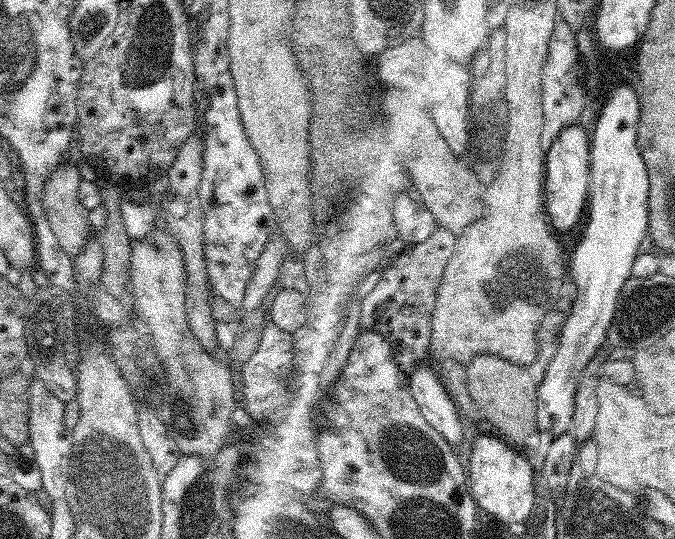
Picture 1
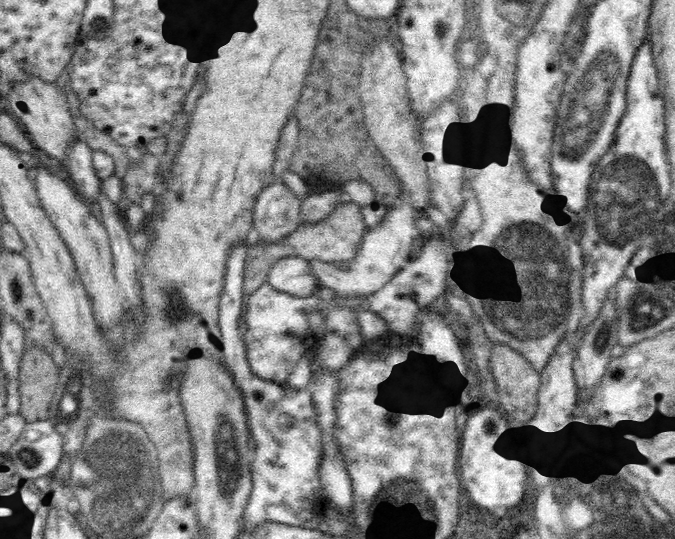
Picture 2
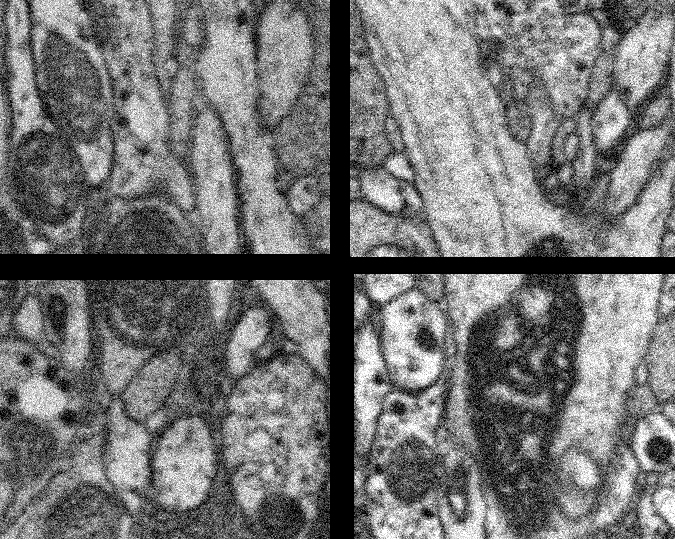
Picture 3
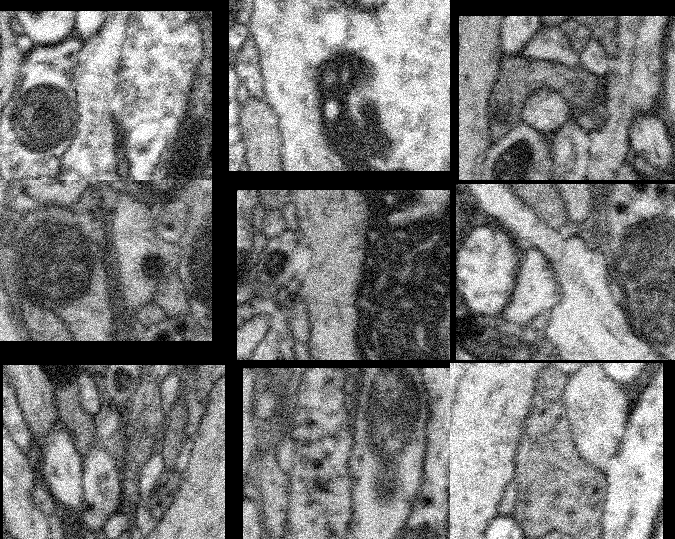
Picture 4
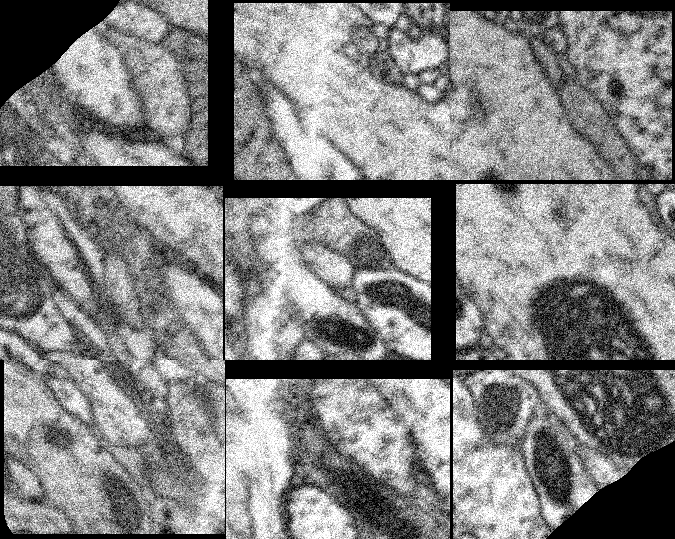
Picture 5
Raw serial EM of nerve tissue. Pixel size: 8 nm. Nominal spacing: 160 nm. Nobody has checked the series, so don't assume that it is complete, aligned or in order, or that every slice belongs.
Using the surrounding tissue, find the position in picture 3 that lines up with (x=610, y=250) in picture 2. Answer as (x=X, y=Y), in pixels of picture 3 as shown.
(x=63, y=232)

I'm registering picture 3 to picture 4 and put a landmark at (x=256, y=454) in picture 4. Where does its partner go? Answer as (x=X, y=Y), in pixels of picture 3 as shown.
(x=192, y=77)

